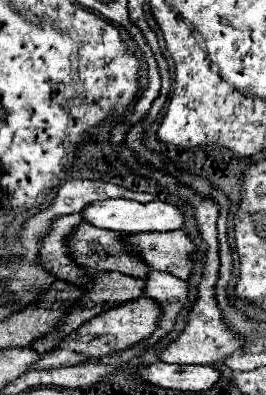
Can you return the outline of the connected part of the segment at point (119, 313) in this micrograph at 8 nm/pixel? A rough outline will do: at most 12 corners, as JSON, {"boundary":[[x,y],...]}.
{"boundary":[[152,298],[122,302],[44,354],[48,370],[124,350],[156,330]]}

